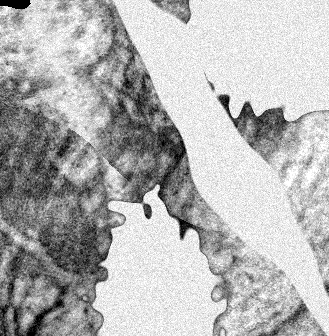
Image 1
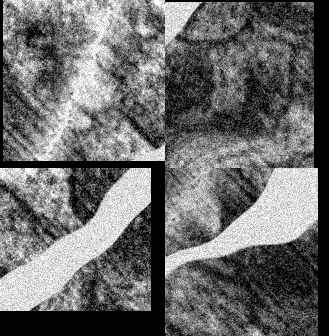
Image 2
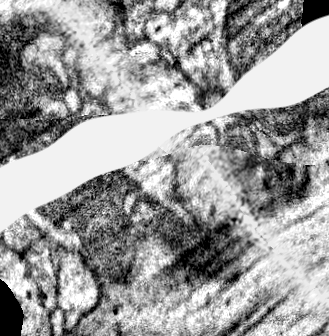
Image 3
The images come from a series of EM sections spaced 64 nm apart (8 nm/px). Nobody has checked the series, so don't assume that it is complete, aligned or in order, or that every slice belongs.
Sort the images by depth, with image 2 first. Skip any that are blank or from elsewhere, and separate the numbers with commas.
2, 3, 1

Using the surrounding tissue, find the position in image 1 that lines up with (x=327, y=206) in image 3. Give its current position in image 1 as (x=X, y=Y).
(x=317, y=149)

